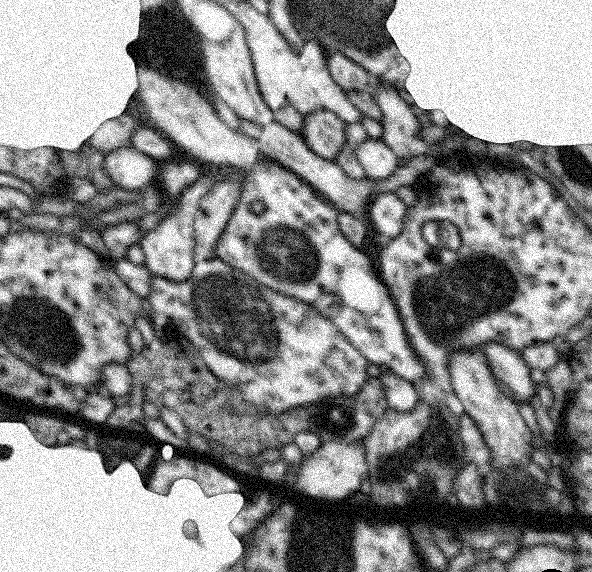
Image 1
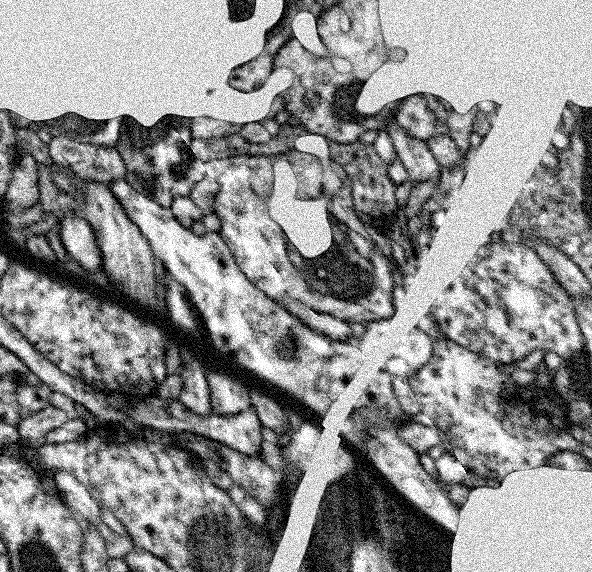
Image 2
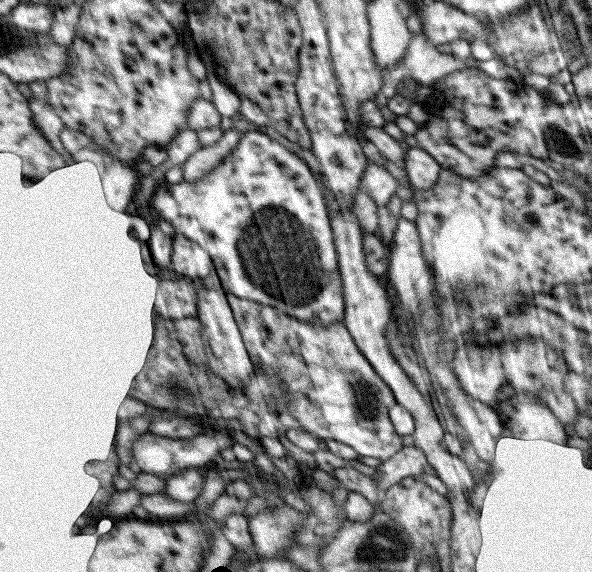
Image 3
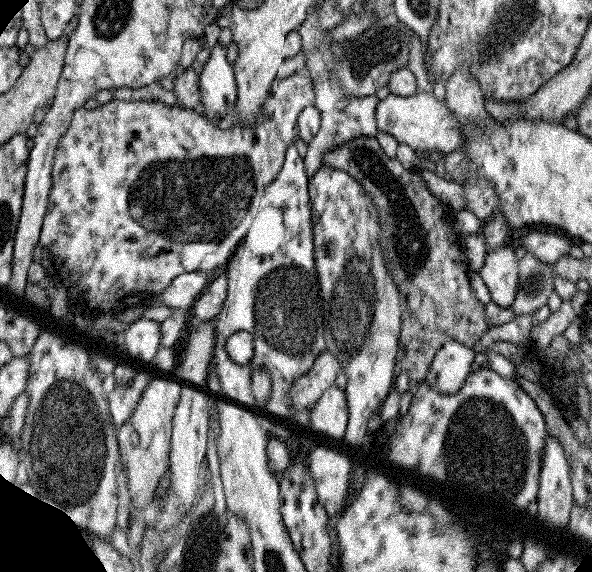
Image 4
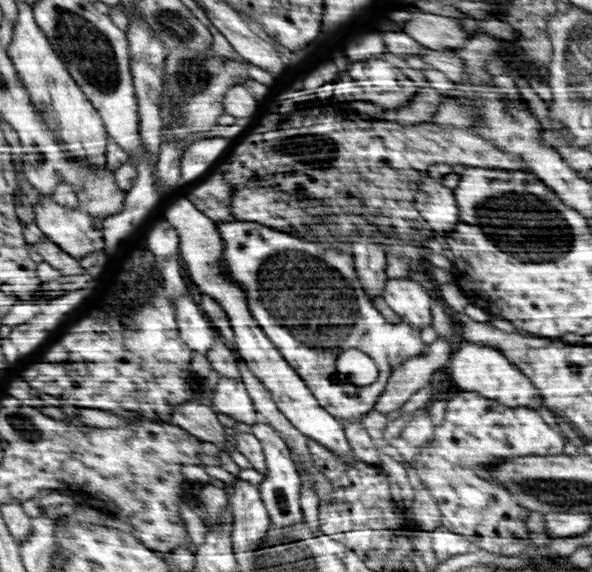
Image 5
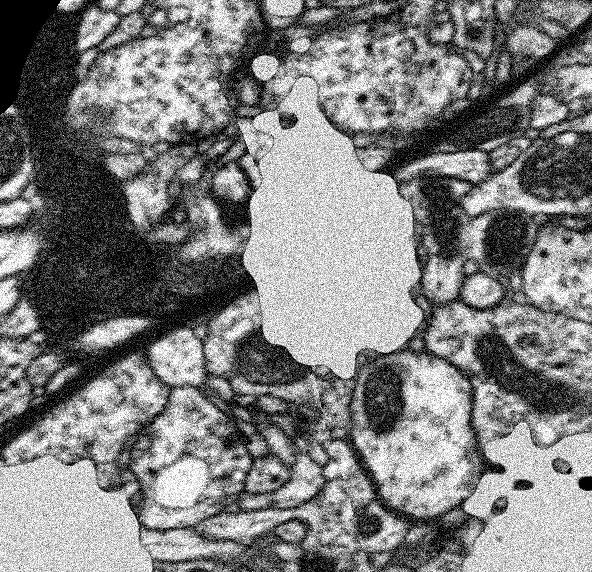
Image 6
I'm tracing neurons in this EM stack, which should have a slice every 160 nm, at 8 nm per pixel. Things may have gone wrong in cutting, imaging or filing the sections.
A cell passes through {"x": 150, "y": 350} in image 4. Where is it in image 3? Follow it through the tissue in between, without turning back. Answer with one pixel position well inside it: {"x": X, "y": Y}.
{"x": 381, "y": 187}

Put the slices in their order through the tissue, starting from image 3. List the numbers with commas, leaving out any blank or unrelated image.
3, 5, 4, 1, 2, 6

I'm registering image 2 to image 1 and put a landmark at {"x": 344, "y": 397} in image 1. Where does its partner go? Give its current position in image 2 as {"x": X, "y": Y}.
{"x": 215, "y": 167}

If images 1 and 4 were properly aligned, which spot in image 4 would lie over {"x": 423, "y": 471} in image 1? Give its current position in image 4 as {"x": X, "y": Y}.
{"x": 331, "y": 63}

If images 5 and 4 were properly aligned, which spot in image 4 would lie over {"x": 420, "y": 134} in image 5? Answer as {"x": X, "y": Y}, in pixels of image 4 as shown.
{"x": 486, "y": 318}

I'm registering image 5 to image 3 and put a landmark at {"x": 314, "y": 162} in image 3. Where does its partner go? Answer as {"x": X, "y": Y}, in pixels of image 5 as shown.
{"x": 293, "y": 405}

